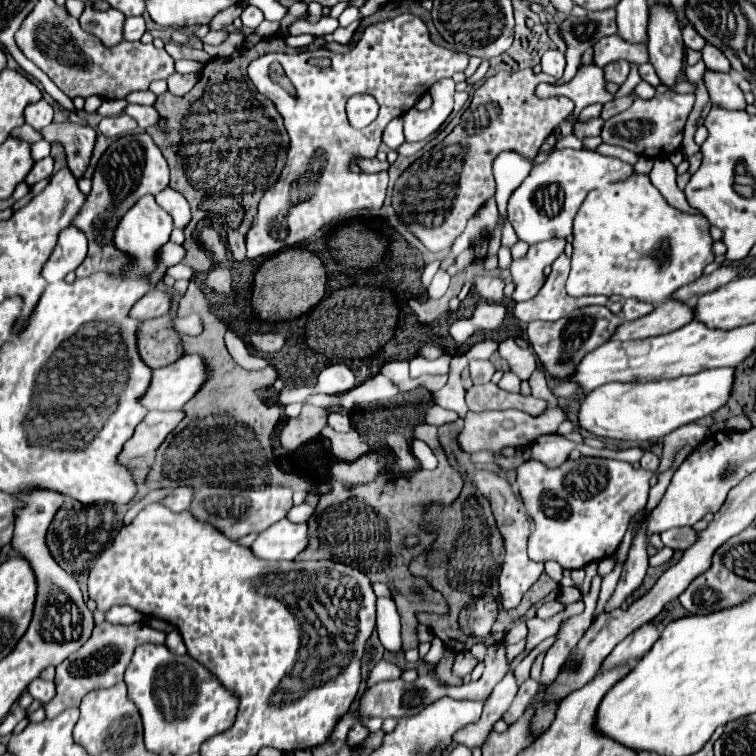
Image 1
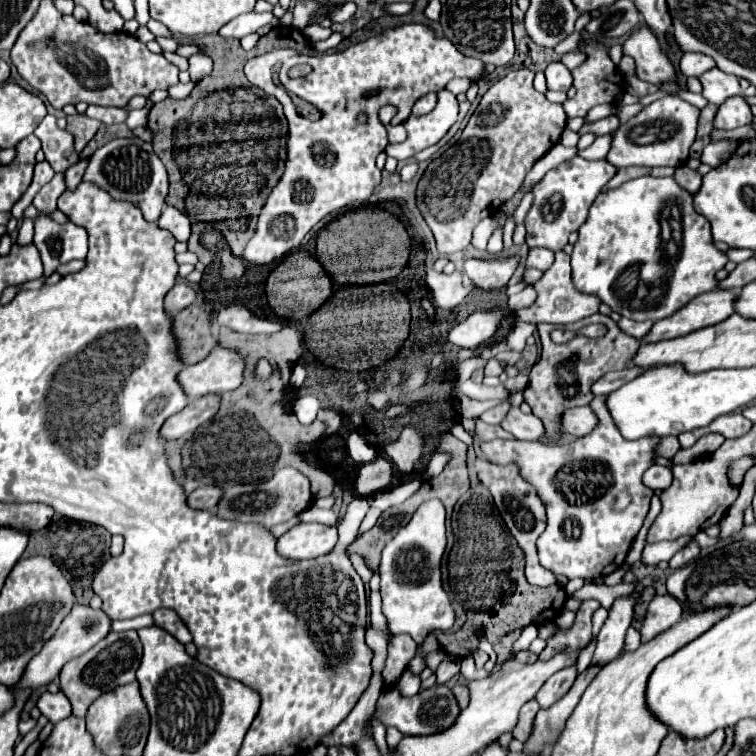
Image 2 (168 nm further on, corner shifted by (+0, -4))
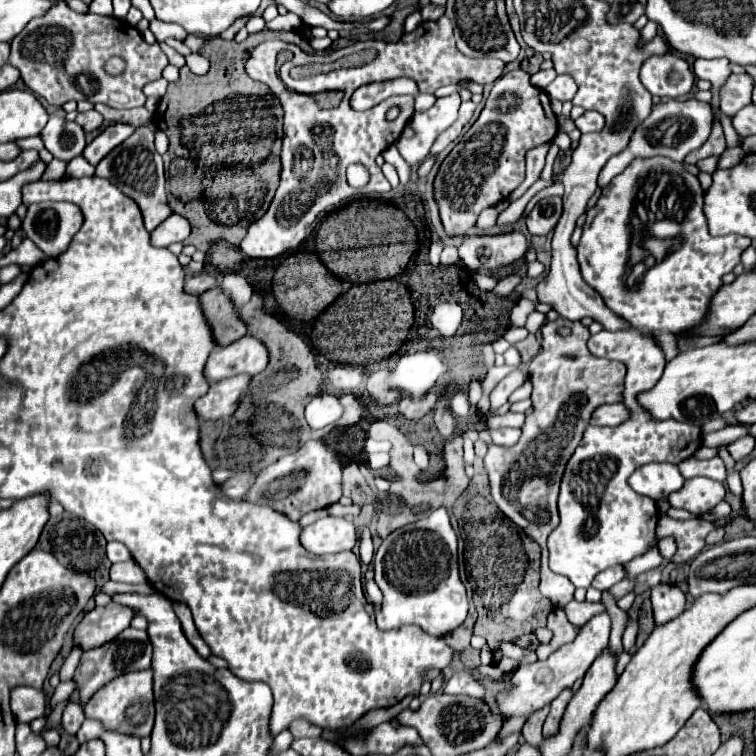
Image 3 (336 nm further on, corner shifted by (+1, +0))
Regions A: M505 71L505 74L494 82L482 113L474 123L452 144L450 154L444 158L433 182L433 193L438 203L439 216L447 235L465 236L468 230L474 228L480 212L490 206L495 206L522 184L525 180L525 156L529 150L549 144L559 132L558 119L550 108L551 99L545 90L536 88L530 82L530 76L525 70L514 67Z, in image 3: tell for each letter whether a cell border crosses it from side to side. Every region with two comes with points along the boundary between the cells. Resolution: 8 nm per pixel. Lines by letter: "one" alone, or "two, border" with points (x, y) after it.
A: one

